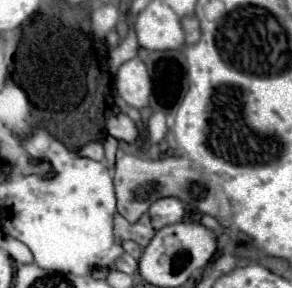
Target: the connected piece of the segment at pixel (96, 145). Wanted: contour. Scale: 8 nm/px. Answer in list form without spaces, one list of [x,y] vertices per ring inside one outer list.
[[[88,142],[82,150],[80,150],[82,156],[88,156],[92,160],[98,160],[98,162],[104,162],[104,146],[100,142]]]

